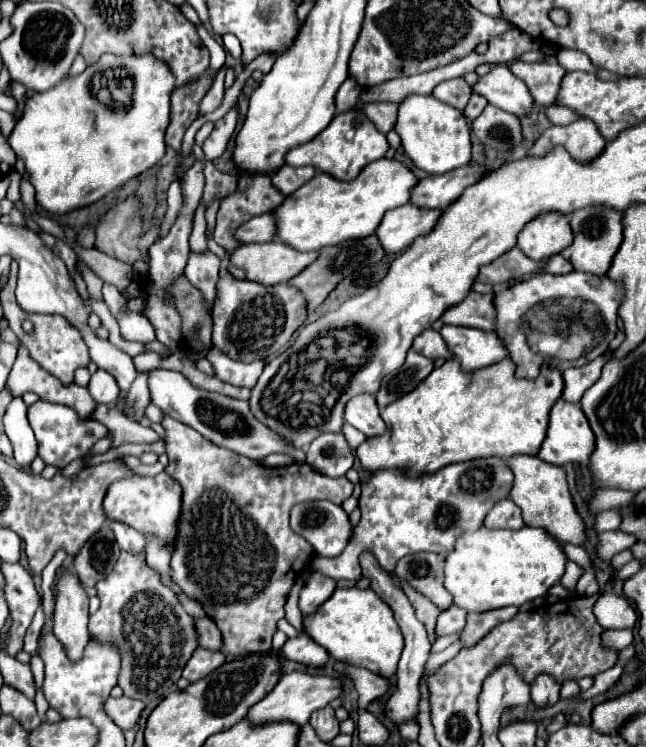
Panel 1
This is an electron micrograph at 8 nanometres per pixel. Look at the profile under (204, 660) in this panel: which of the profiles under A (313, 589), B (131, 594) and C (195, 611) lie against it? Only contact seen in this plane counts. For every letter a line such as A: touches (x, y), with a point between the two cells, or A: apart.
A: apart
B: touches (188, 660)
C: apart

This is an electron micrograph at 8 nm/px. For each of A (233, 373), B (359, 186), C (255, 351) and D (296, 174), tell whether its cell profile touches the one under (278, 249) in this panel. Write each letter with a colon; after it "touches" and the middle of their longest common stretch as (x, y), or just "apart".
A: apart
B: touches (296, 248)
C: touches (251, 280)
D: apart

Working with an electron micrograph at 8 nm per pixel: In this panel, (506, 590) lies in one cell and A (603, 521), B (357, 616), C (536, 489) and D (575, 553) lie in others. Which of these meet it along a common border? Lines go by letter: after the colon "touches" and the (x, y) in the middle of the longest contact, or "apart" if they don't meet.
A: apart
B: apart
C: touches (545, 529)
D: touches (563, 551)

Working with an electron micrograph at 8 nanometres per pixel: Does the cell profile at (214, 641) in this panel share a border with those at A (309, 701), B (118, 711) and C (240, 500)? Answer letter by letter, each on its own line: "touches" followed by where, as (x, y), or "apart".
A: apart
B: apart
C: touches (218, 629)

